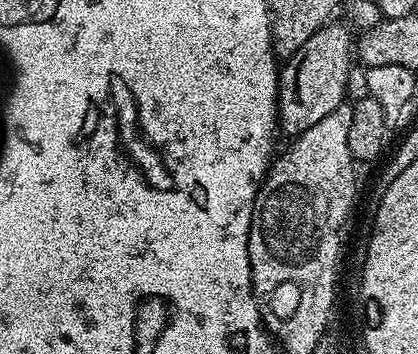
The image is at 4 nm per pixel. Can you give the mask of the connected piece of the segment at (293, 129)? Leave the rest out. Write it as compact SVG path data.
M329 21L302 45L293 55L287 56L286 62L280 67L280 98L276 101L276 114L278 116L278 127L288 137L295 137L301 131L310 129L310 125L318 125L322 117L330 117L334 109L345 102L348 91L348 78L352 75L352 63L354 64L354 35L351 35L342 24L337 21Z

